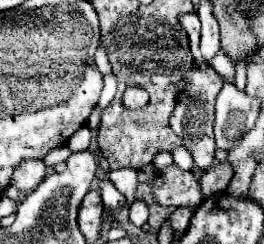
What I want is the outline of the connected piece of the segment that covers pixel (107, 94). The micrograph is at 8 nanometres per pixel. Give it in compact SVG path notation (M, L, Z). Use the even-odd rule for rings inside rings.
M110 73L110 75L104 75L104 87L98 101L98 109L104 109L112 101L114 95L116 95L116 77Z

